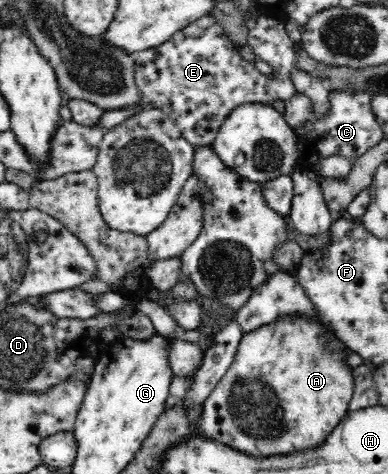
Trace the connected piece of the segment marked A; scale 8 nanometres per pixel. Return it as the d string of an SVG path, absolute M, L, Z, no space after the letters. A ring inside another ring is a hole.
M285 314L241 336L231 366L201 405L200 436L227 445L248 457L290 455L321 446L346 417L354 393L354 374L346 363L347 348L324 319Z

